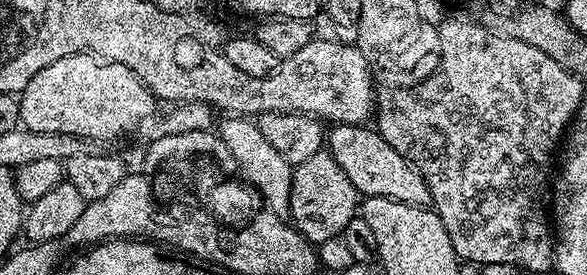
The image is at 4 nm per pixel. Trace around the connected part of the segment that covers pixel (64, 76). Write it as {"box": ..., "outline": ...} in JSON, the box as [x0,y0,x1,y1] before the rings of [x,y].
{"box":[19,52,155,142],"outline":[[[92,52],[71,54],[43,66],[19,94],[21,124],[39,134],[75,134],[108,142],[133,132],[153,112],[155,97],[127,66],[102,60]]]}

